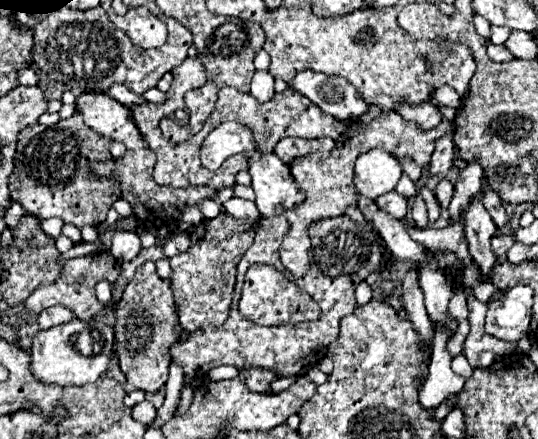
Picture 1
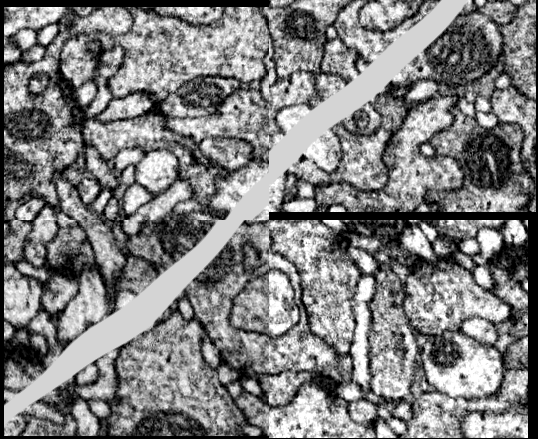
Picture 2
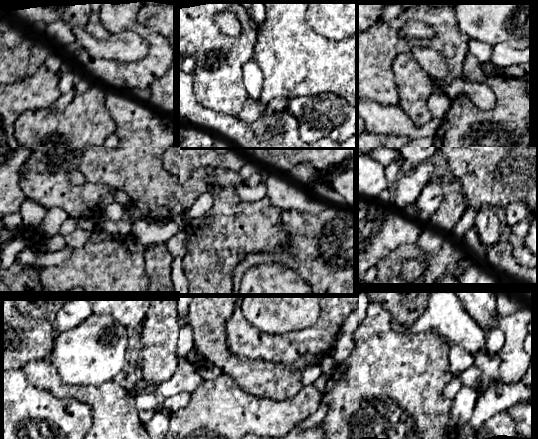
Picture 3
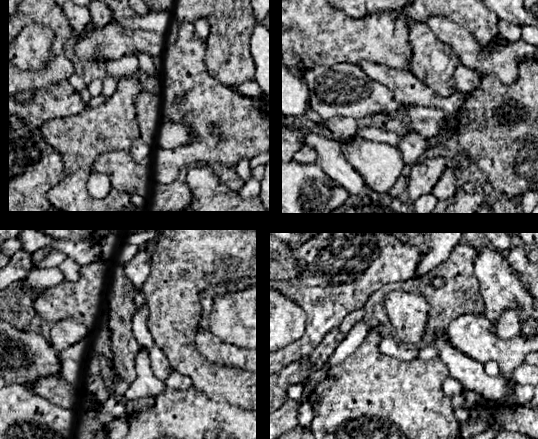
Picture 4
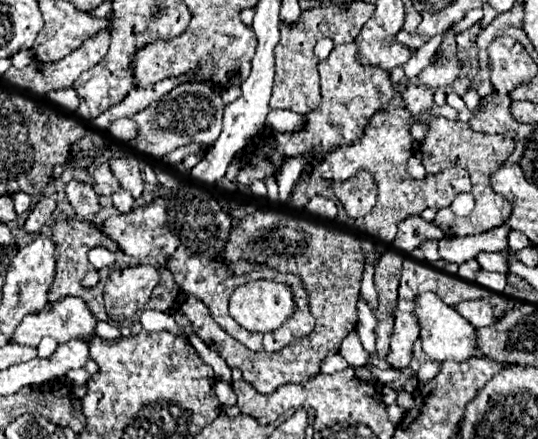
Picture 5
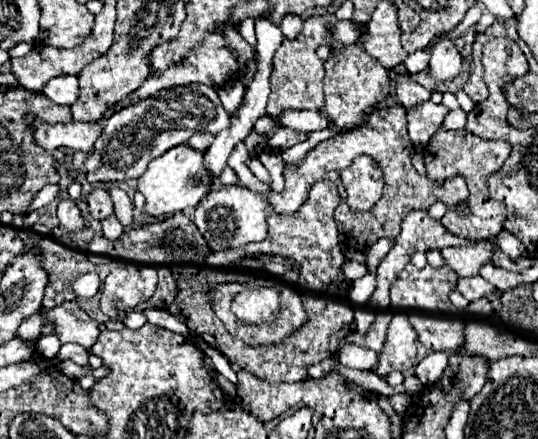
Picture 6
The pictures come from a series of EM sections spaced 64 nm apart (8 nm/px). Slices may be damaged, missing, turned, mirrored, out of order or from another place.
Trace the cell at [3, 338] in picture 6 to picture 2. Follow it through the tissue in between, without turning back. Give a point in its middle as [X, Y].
[45, 228]

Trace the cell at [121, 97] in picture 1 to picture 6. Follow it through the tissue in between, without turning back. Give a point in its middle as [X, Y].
[445, 62]

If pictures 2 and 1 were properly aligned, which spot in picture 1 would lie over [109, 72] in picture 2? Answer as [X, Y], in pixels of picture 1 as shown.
[427, 70]

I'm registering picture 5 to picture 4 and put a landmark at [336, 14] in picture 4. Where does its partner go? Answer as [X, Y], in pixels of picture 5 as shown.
[196, 31]

